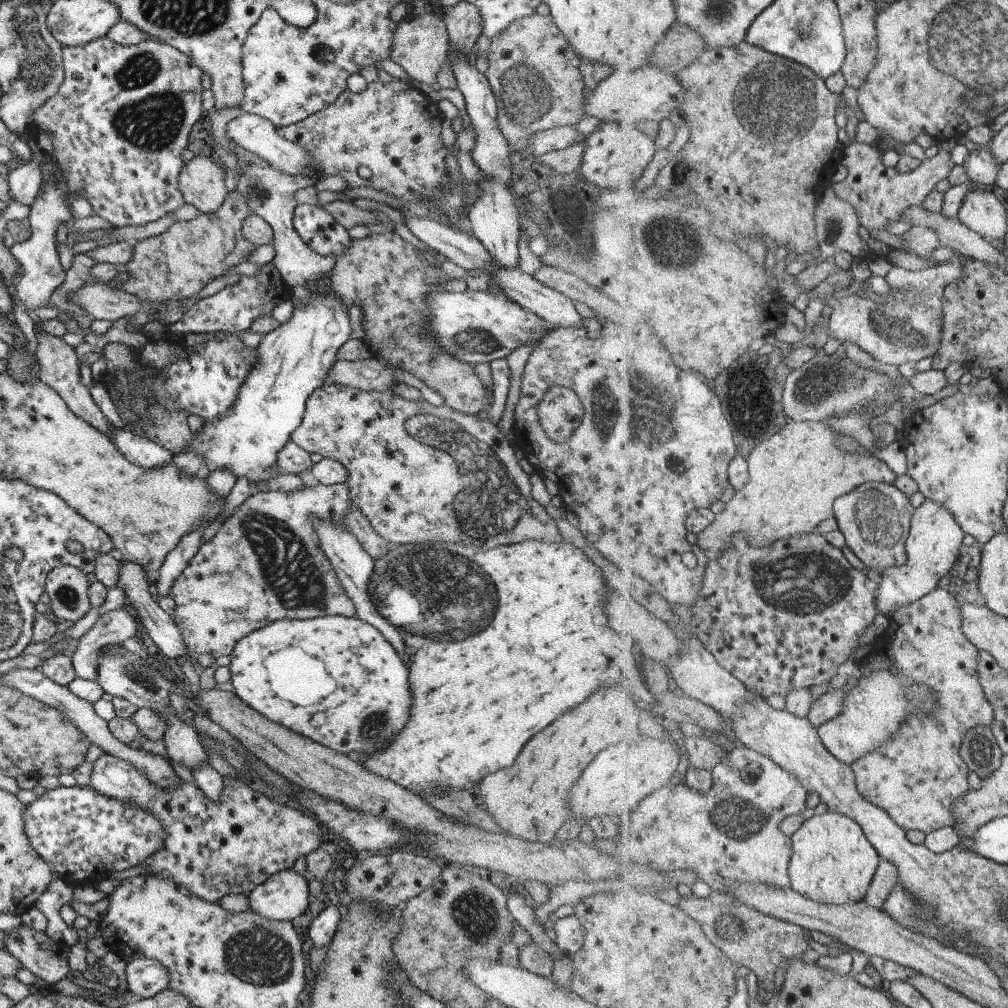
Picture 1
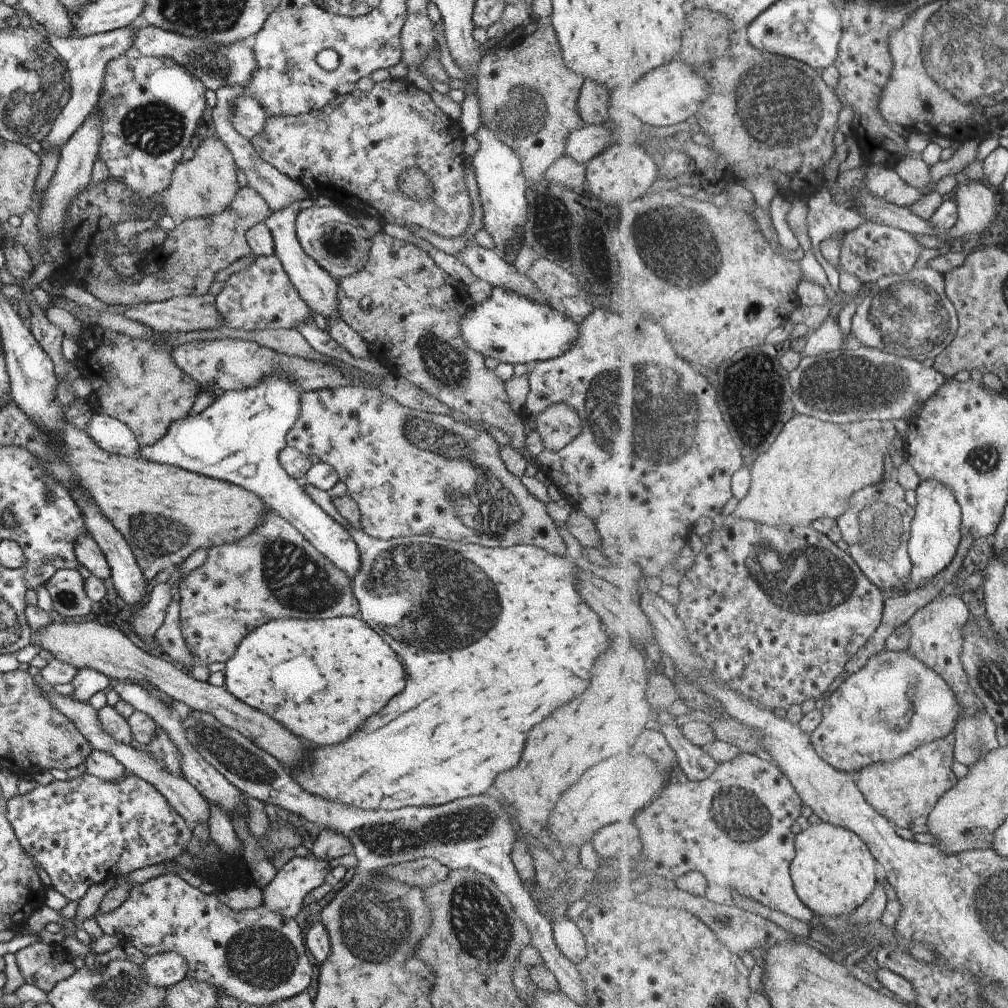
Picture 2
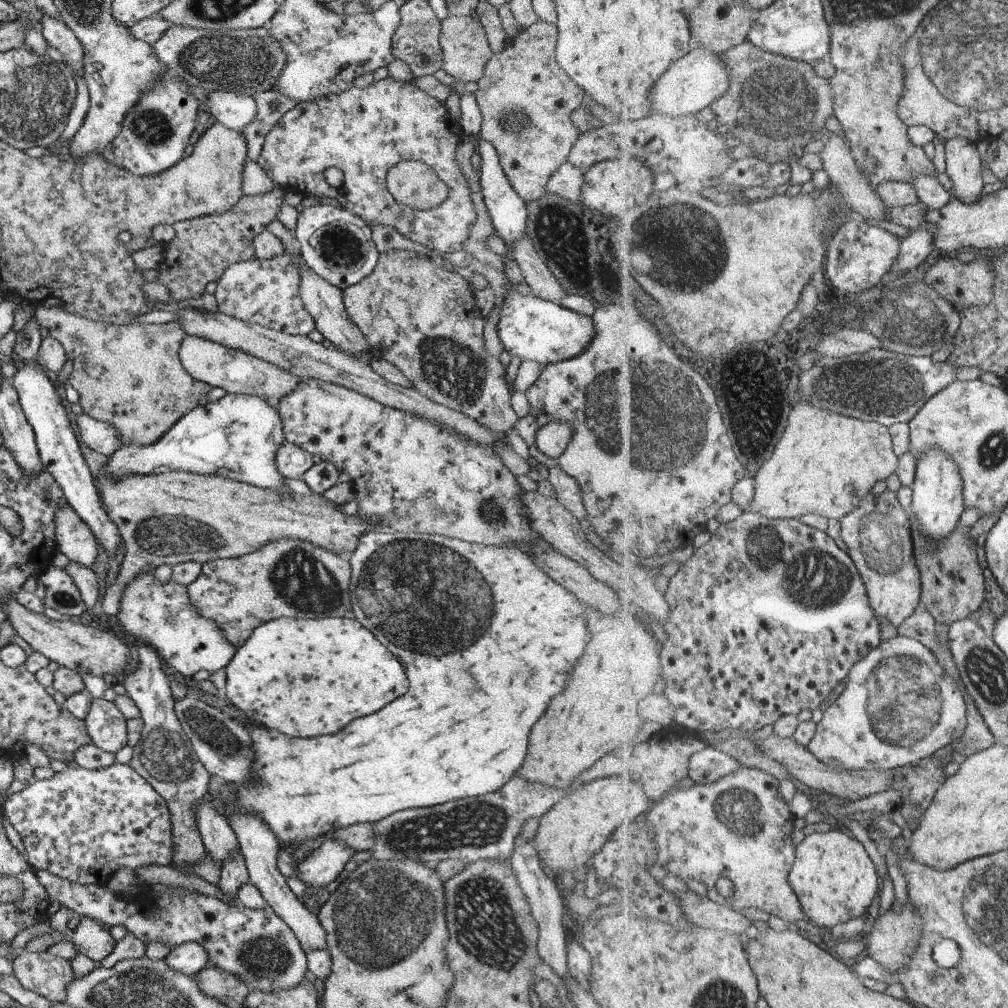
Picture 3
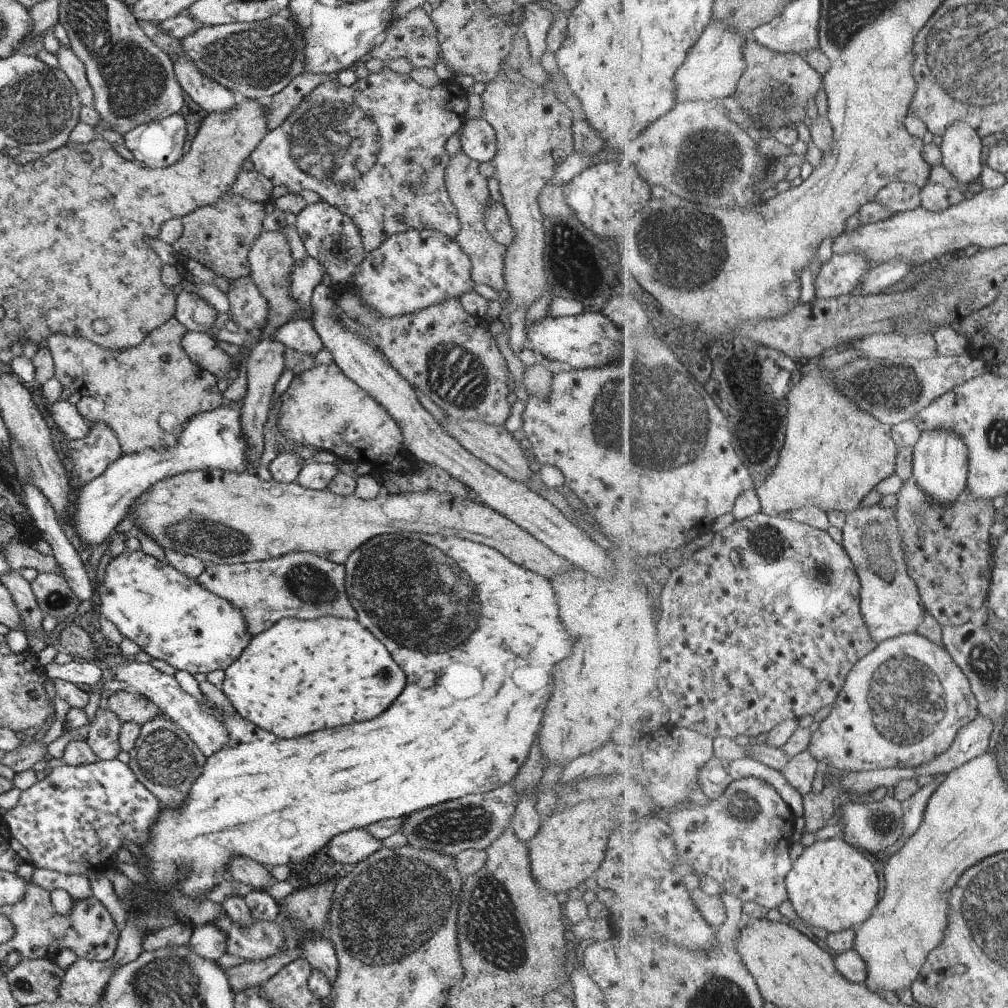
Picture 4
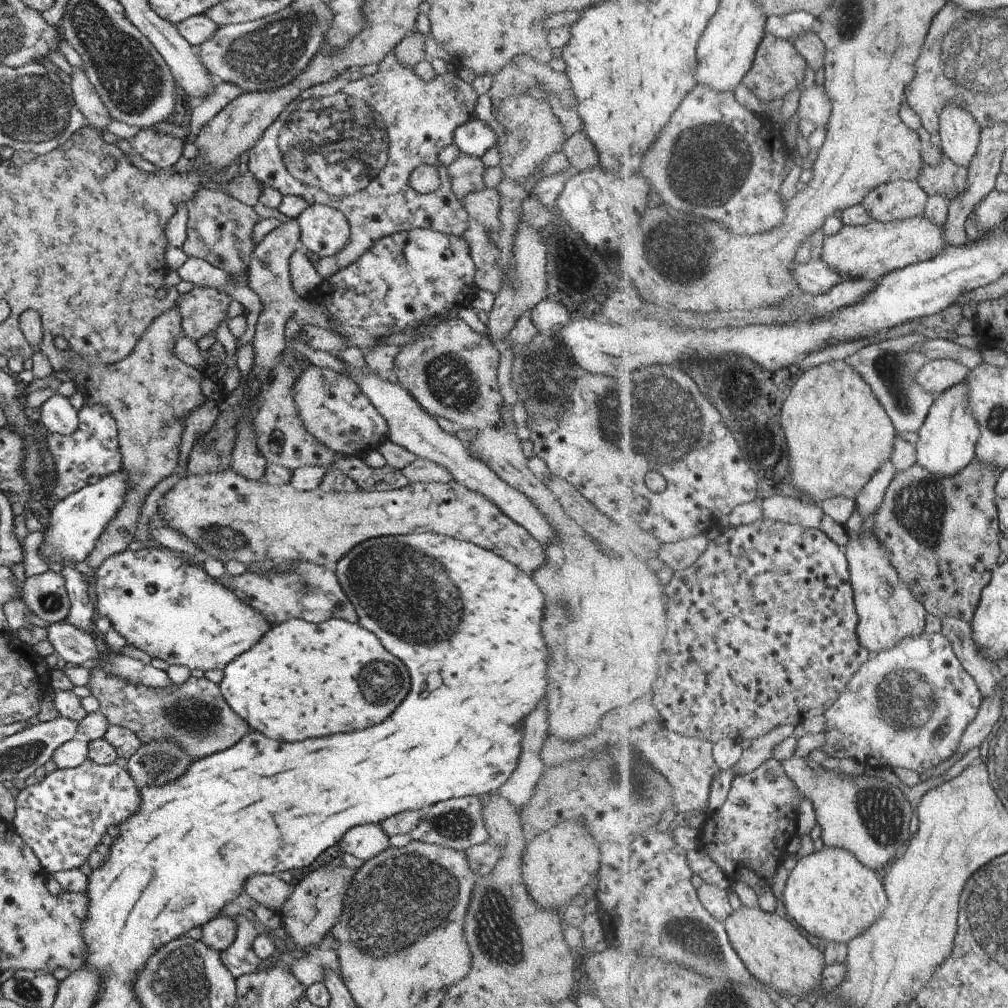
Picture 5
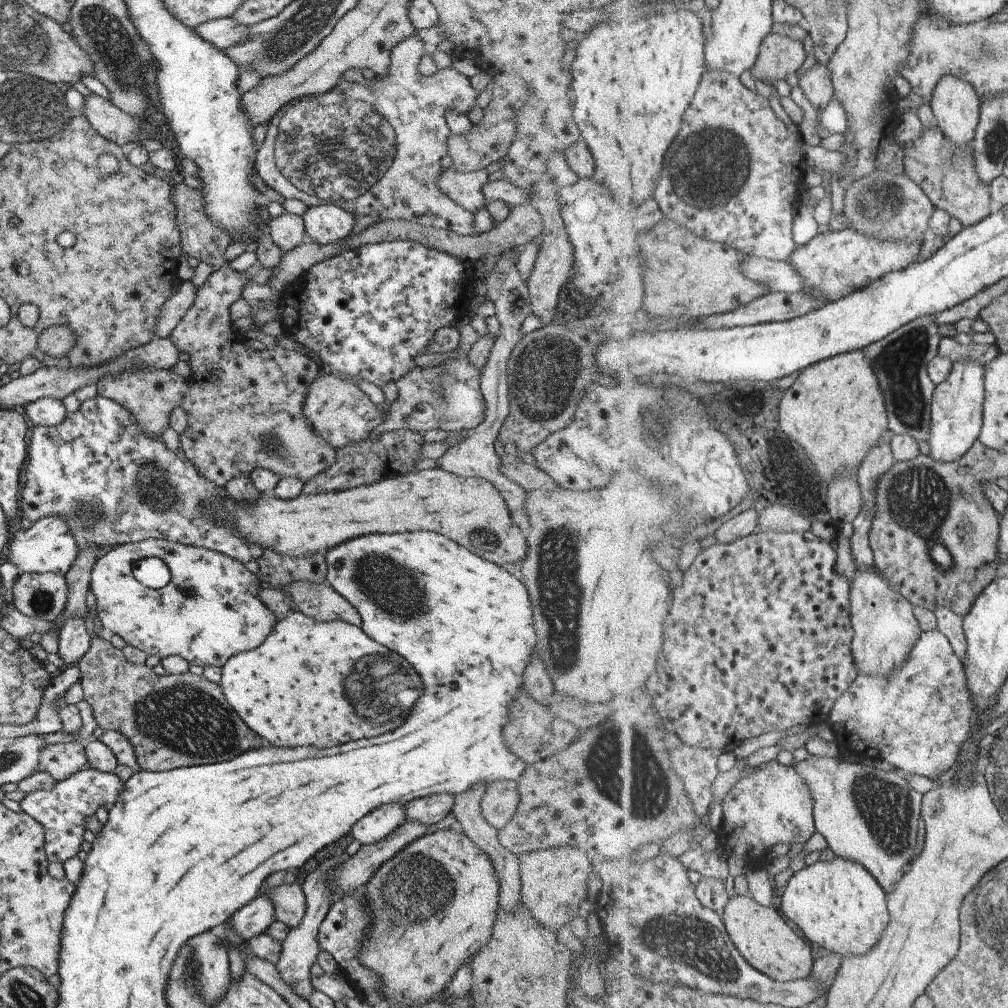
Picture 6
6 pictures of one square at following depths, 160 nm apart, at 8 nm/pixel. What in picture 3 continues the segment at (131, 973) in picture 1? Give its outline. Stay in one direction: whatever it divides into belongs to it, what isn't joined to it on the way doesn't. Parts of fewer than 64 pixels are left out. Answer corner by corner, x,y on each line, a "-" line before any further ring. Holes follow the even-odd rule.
185,942
167,952
165,964
181,974
195,974
207,965
207,952
199,942

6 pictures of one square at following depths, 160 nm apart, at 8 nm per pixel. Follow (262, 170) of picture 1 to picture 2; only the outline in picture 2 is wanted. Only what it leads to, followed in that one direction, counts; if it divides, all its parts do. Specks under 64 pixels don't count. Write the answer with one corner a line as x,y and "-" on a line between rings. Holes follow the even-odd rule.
299,203
286,206
283,210
272,212
265,220
274,242
274,255
280,260
289,282
294,286
298,297
313,314
322,316
328,323
333,319
340,319
338,314
337,284
310,256
305,254
296,237
294,220
300,211

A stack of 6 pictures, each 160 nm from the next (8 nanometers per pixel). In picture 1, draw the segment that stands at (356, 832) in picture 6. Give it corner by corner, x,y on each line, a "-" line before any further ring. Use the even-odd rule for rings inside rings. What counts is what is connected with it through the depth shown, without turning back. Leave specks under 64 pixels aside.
291,868
267,877
247,894
249,910
266,920
290,921
307,908
307,880

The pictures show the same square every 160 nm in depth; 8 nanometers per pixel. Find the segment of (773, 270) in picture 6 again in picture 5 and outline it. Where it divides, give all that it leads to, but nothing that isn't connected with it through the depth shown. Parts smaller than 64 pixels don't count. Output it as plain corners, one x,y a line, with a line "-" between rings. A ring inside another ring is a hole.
812,259
807,264
795,261
791,272
799,284
800,291
813,296
831,292
845,279
841,276
841,272
837,272
835,268
831,268
829,264
825,264
820,259

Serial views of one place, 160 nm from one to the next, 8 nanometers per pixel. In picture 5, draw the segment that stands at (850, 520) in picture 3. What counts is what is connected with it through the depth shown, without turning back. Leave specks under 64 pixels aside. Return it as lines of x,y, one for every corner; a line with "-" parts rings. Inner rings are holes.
872,527
863,534
850,534
845,546
846,556
852,573
856,608
860,617
857,635
868,653
875,654
895,648
909,636
920,636
925,630
927,608
916,598
910,586
901,579
893,566
890,551
879,542

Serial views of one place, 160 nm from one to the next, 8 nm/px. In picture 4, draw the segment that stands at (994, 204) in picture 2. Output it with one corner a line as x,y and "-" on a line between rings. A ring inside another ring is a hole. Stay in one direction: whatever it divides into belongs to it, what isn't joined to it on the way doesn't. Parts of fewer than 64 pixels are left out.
957,121
942,136
942,165
965,184
975,182
984,172
986,151
983,138
967,122

